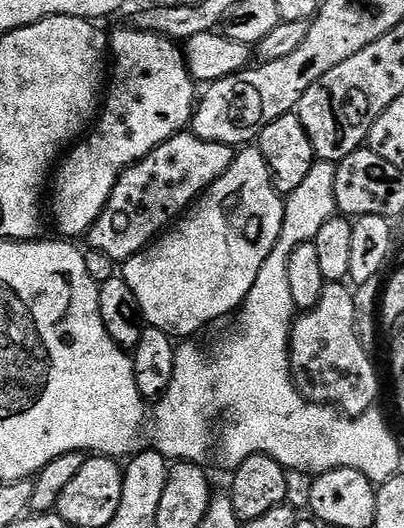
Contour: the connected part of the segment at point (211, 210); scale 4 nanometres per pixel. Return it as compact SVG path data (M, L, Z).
M247 146L236 151L229 170L225 170L217 182L207 187L207 191L179 217L174 226L168 227L136 256L122 261L122 278L129 282L129 290L133 290L133 295L137 297L137 306L141 306L144 321L166 336L195 338L202 328L209 327L214 320L227 315L230 317L242 308L243 299L249 290L253 290L253 282L257 282L261 265L265 258L269 258L269 250L277 246L284 203L284 197L273 186L269 166L265 166L265 158L261 158L258 147Z

